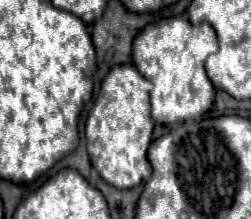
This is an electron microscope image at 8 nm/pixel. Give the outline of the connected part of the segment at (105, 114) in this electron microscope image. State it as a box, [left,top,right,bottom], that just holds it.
[87,64,153,188]

